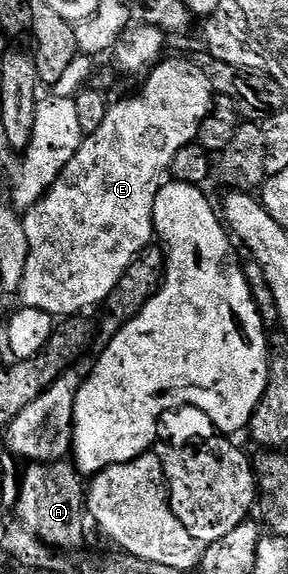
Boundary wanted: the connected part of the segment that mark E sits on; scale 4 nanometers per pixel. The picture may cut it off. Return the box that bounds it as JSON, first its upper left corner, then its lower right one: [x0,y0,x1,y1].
[20,58,216,317]

